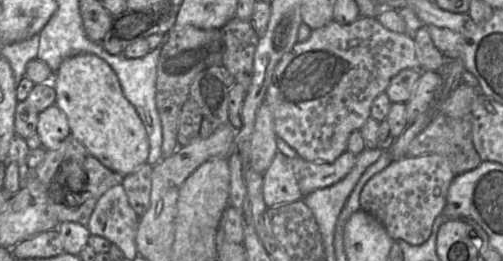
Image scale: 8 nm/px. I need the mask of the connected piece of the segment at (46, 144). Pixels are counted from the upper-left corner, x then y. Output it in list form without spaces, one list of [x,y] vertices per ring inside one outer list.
[[[51,105],[39,112],[36,134],[45,150],[59,148],[60,144],[70,135],[66,115],[57,105]]]

